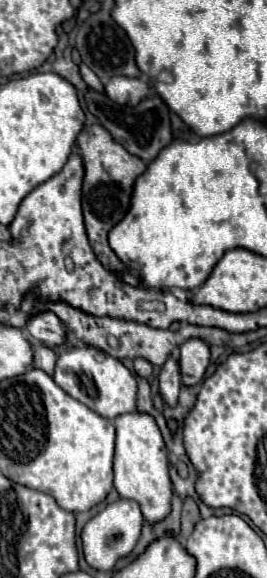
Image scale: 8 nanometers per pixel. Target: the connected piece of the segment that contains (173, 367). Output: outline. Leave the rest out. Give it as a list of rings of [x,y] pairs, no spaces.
[[[171,354],[167,358],[167,362],[163,364],[161,372],[159,372],[159,392],[163,396],[163,402],[169,404],[169,406],[175,406],[177,404],[177,396],[179,396],[179,388],[181,388],[179,362]]]

